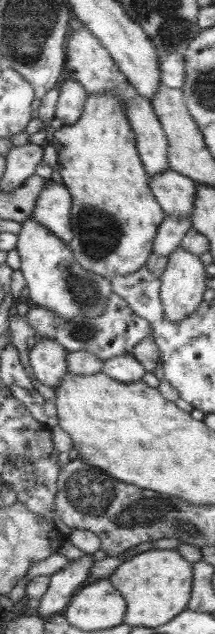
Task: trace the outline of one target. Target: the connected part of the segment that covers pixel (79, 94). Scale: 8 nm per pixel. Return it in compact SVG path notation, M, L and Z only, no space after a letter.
M66 77L61 85L61 100L58 105L56 118L64 124L76 125L84 115L89 93L87 89L75 79Z

